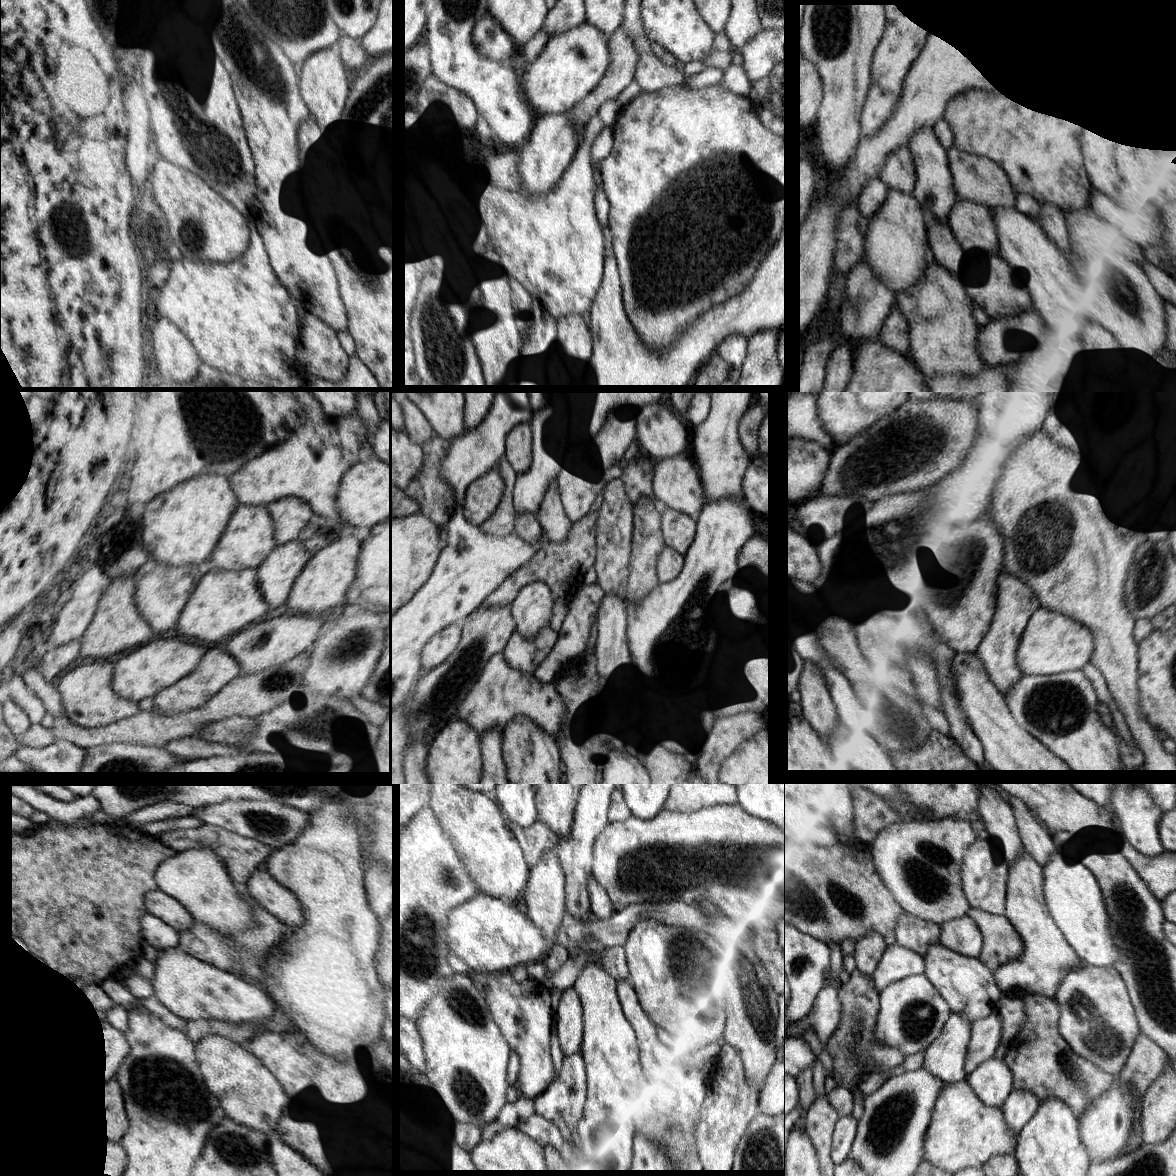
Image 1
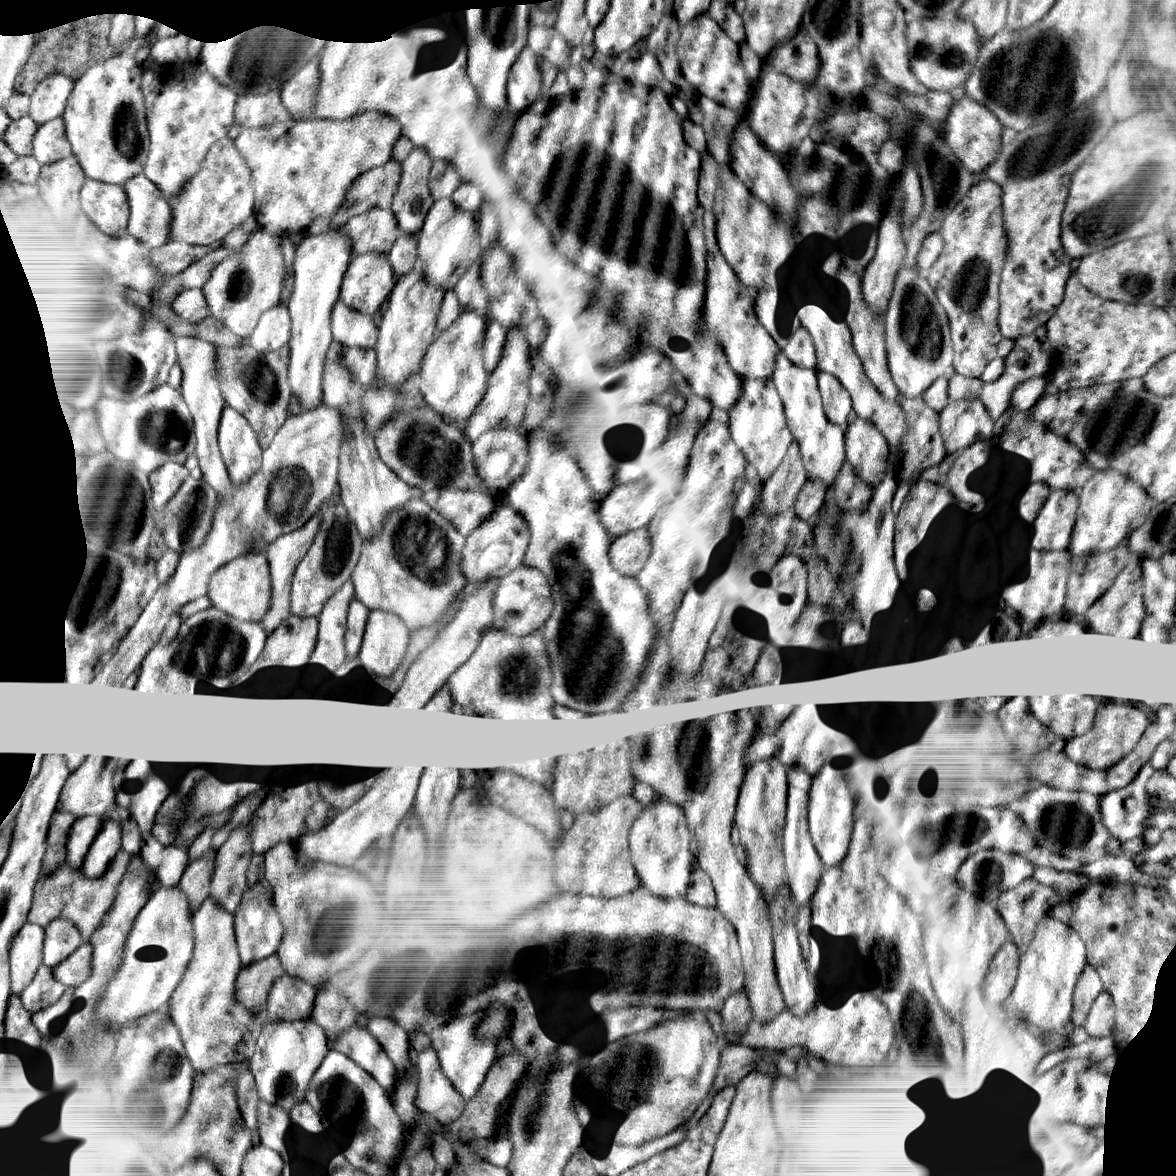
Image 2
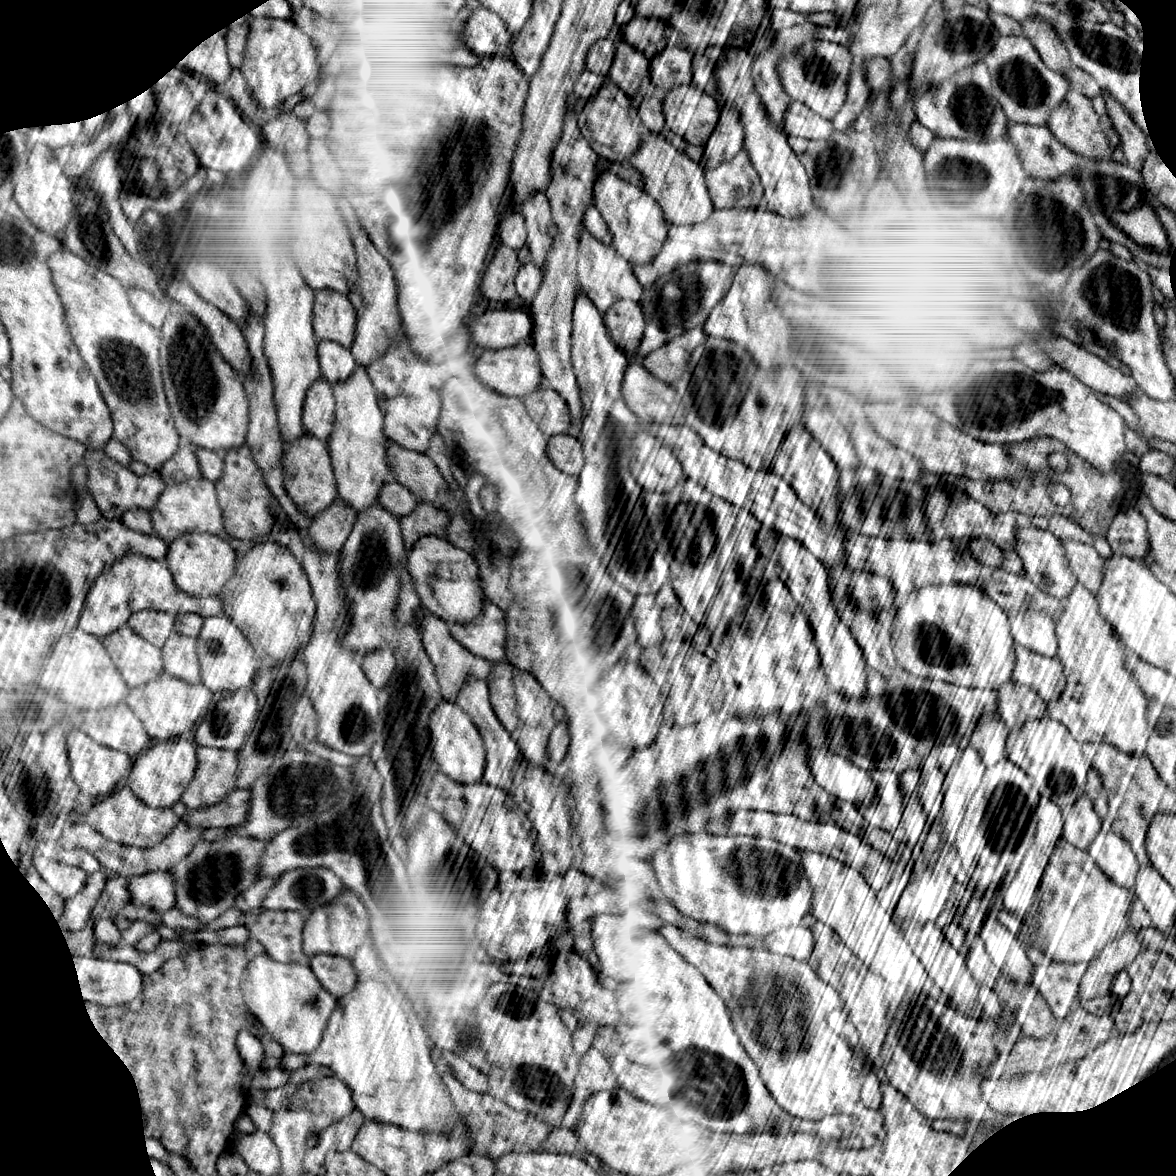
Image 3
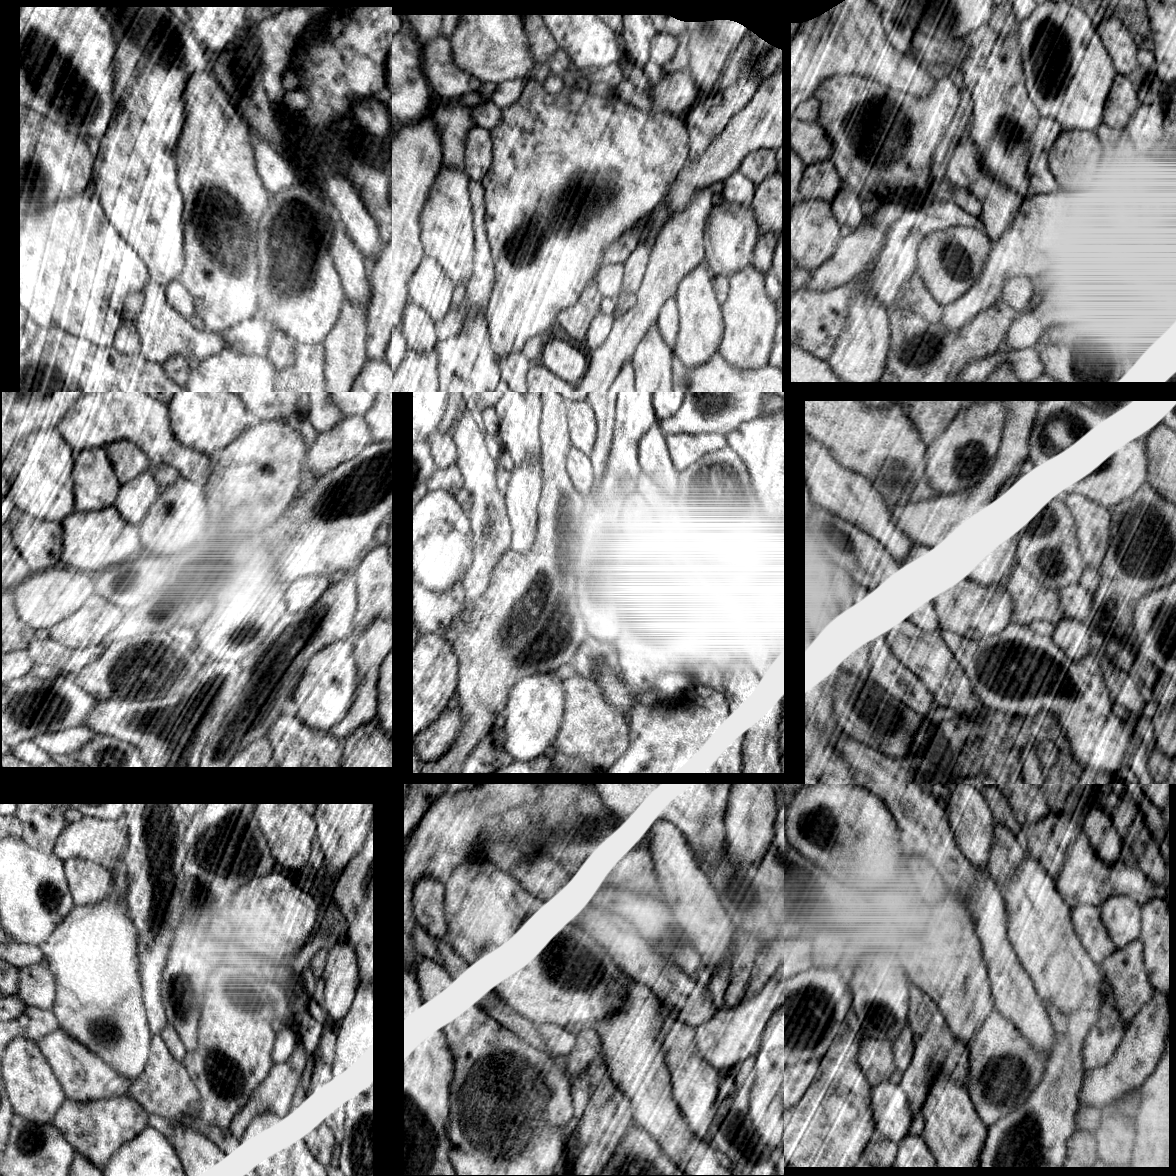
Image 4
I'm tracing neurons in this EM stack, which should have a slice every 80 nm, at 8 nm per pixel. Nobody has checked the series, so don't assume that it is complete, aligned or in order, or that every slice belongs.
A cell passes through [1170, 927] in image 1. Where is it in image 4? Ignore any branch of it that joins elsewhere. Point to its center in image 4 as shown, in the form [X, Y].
[1085, 922]

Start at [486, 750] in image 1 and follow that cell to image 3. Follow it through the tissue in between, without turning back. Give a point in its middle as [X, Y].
[503, 755]

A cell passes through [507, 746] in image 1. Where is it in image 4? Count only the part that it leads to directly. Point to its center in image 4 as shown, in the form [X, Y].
[427, 681]

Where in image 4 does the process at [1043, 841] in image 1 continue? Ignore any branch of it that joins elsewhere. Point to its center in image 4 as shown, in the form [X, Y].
[1006, 853]

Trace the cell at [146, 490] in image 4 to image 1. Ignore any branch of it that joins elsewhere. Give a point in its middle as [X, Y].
[282, 565]

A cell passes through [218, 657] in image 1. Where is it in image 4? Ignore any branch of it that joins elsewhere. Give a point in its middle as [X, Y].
[93, 620]

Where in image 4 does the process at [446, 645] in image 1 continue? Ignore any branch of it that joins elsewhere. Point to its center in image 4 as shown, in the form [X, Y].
[302, 593]

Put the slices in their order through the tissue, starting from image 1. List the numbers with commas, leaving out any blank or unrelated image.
1, 2, 3, 4

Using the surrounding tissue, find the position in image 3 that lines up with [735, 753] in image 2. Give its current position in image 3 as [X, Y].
[528, 655]

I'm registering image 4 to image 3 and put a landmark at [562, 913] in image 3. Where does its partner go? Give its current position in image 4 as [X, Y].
[308, 931]

